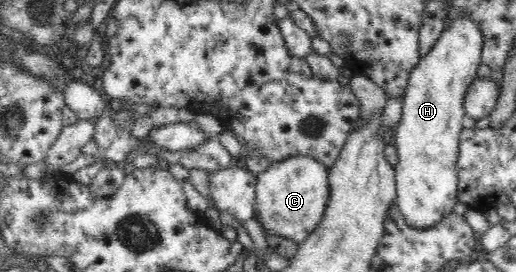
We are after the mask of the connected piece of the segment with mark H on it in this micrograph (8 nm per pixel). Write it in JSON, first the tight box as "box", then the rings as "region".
{"box":[393,16,484,228],"region":[[[458,16],[454,20],[448,20],[445,22],[445,28],[442,32],[441,38],[434,44],[434,47],[430,52],[426,53],[426,56],[421,57],[418,64],[414,67],[414,70],[410,73],[409,83],[407,91],[403,96],[403,113],[401,119],[396,126],[396,140],[395,147],[398,151],[397,163],[393,166],[395,170],[395,179],[397,186],[397,197],[395,203],[398,210],[402,213],[406,224],[409,224],[412,228],[432,228],[436,226],[442,220],[443,216],[450,215],[454,206],[458,204],[458,169],[456,168],[458,160],[458,146],[460,144],[460,132],[462,132],[462,118],[464,118],[464,100],[468,88],[472,84],[474,78],[476,78],[476,70],[481,65],[482,48],[484,48],[484,37],[482,37],[482,31],[478,28],[478,25],[470,20],[467,16]]]}

